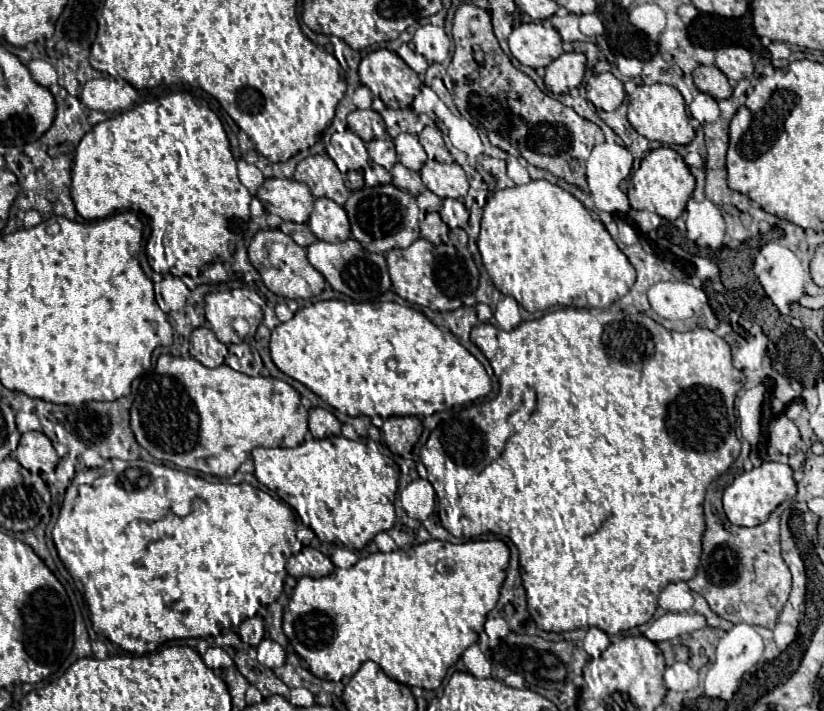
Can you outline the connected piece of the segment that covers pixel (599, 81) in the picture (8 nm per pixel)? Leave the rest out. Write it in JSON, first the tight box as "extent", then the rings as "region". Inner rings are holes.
{"extent":[586,72,626,112],"region":[[[612,72],[594,74],[586,82],[586,94],[588,94],[588,100],[596,108],[606,110],[606,112],[614,112],[622,104],[624,96],[626,96],[622,82]]]}

